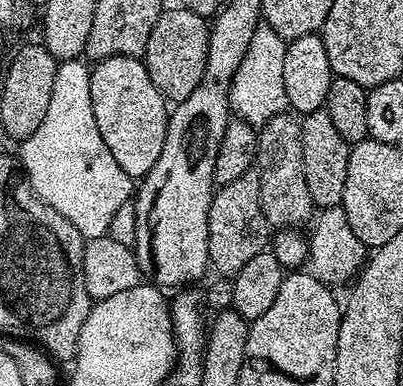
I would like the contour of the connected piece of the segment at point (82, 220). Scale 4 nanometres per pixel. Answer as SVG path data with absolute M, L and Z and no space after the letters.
M81 59L76 60L64 60L61 61L58 65L58 73L56 74L56 78L52 82L52 98L48 101L48 114L44 114L44 122L40 122L40 126L36 126L36 130L33 134L31 134L27 140L21 141L20 148L22 148L22 164L26 167L26 172L24 171L25 179L28 181L31 188L33 188L34 193L38 196L38 199L42 201L43 204L47 204L48 206L52 206L52 210L56 210L56 214L62 214L64 218L68 218L68 222L72 222L72 226L76 226L76 230L82 237L84 238L93 238L95 236L105 236L109 233L110 223L114 218L116 218L116 212L120 210L120 206L124 206L125 203L131 202L132 195L130 195L130 191L133 190L135 181L128 174L124 174L124 170L120 170L120 162L116 162L116 158L112 158L112 150L108 150L108 146L104 146L104 138L100 138L100 126L96 126L96 114L94 113L94 107L92 106L92 90L90 89L90 74L91 69L89 67L85 68L82 65L83 61Z

